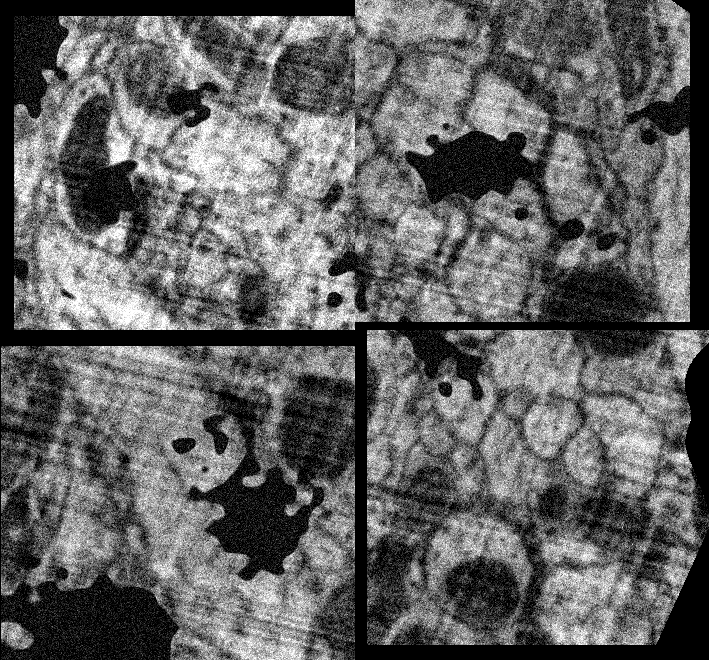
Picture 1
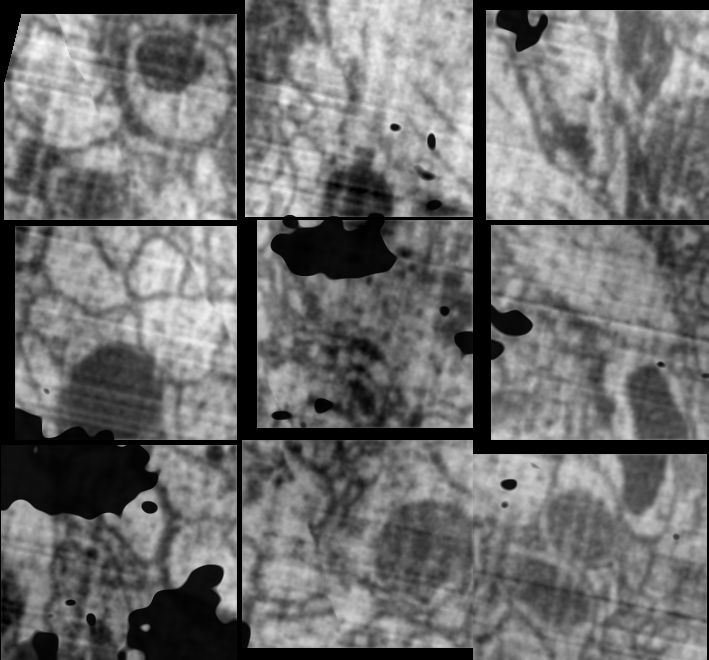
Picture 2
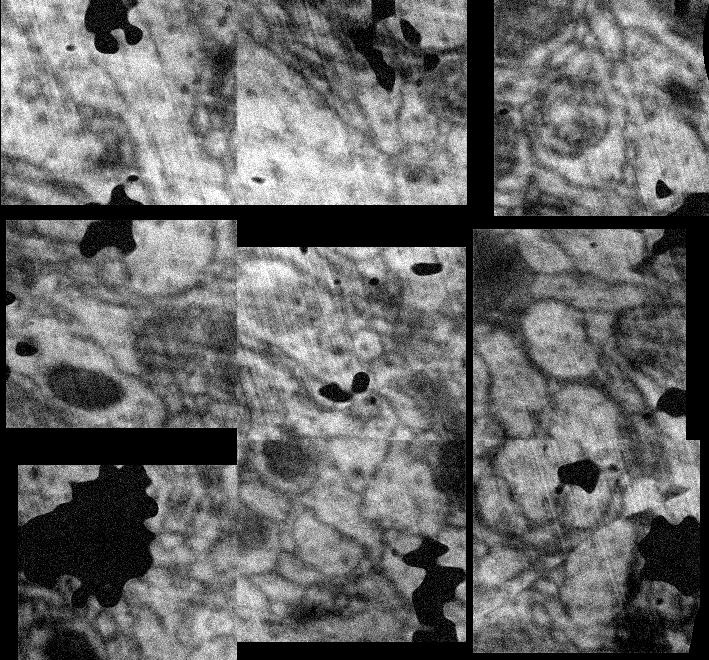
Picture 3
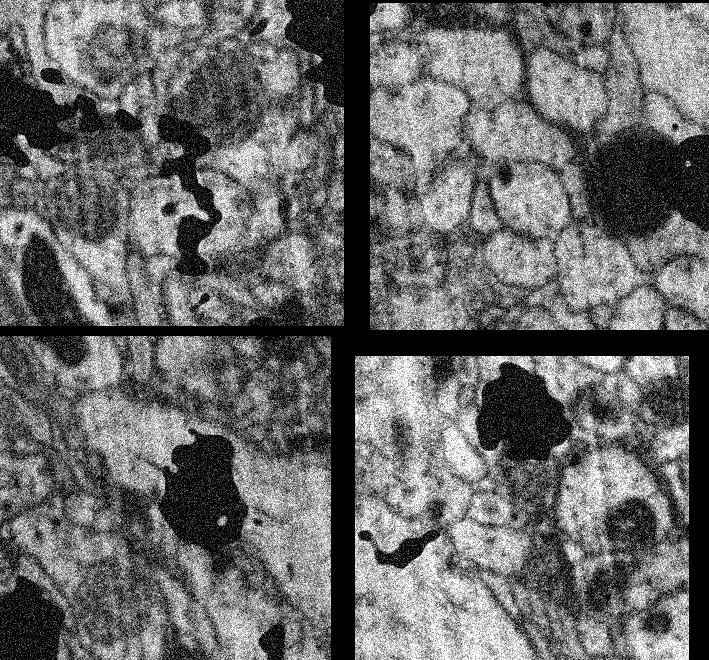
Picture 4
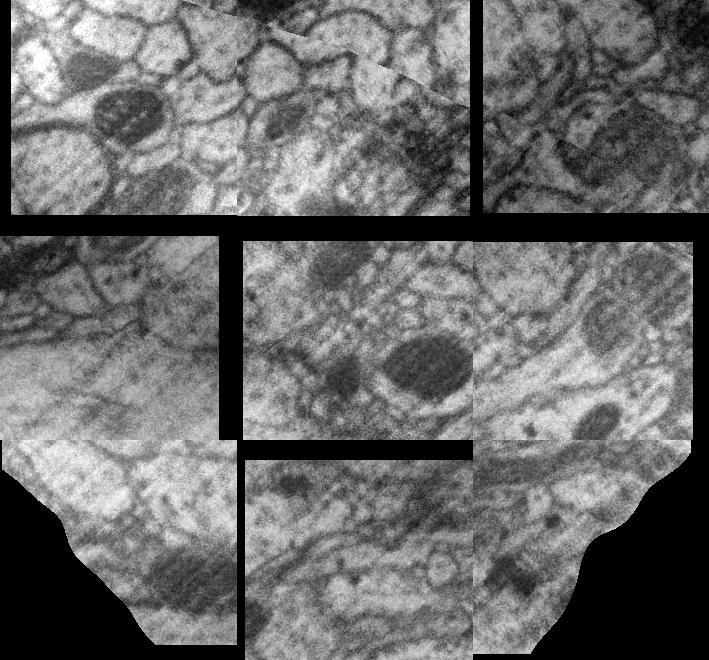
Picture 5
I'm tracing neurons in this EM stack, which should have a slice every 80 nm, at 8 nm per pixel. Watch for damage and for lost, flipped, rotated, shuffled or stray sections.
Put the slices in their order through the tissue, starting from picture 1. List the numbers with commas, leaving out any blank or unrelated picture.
1, 2, 4, 3, 5

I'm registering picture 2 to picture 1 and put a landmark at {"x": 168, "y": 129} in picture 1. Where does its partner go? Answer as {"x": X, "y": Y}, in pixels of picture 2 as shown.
{"x": 564, "y": 487}

